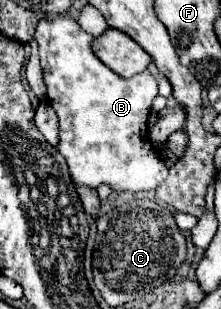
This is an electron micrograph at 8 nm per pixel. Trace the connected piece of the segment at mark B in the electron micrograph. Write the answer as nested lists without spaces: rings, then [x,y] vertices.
[[[56,16],[52,20],[46,18],[38,22],[34,40],[38,42],[38,58],[44,72],[48,100],[58,114],[58,150],[66,158],[74,184],[88,188],[108,184],[114,192],[146,192],[164,182],[168,166],[148,140],[148,116],[152,100],[158,96],[158,80],[148,70],[136,74],[134,78],[120,78],[116,72],[106,68],[90,48],[92,36],[70,16]]]

